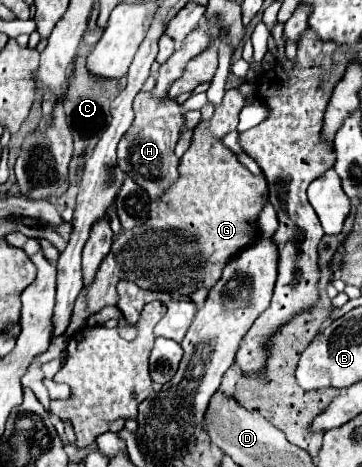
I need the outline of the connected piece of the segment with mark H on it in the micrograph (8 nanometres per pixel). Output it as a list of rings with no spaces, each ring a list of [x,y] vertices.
[[[139,98],[134,100],[132,109],[135,116],[134,122],[126,130],[126,134],[120,138],[118,164],[150,194],[152,200],[162,200],[162,196],[178,180],[178,158],[174,156],[174,146],[178,142],[180,128],[184,126],[184,118],[180,114],[179,104],[172,99]]]

